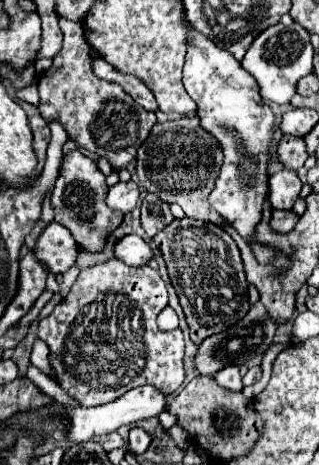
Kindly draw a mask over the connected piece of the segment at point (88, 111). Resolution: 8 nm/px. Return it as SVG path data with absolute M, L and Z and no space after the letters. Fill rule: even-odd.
M61 18L59 24L61 24L61 30L63 30L64 35L63 48L53 58L53 66L39 76L39 84L37 84L39 86L39 96L41 96L39 114L47 122L55 122L57 120L65 128L67 136L71 140L75 140L81 148L85 148L85 150L101 156L101 158L107 158L113 168L123 168L131 160L135 160L137 148L145 142L145 138L149 136L151 128L157 122L155 114L147 112L145 108L141 108L119 84L101 80L101 78L97 78L93 74L93 68L91 68L91 46L85 42L83 26L79 22L71 22L67 18Z

